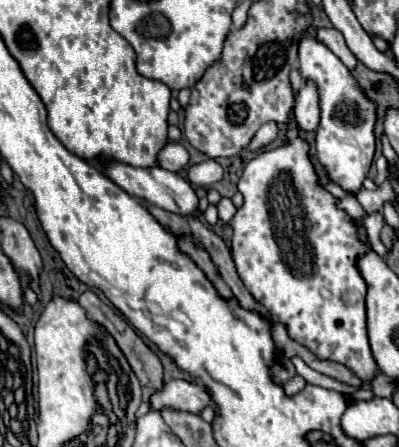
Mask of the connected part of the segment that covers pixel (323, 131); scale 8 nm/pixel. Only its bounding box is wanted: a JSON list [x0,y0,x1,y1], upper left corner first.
[299,28,377,194]

